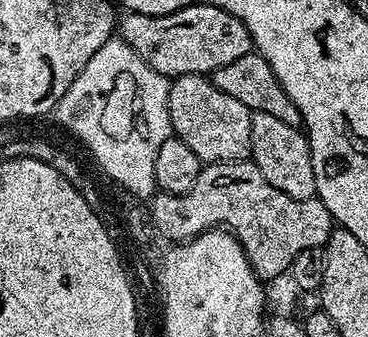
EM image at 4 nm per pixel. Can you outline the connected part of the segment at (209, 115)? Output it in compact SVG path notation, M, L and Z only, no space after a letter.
M186 74L171 82L169 116L172 131L199 157L200 163L241 162L251 156L251 115L241 100L225 96L211 83L210 77Z

